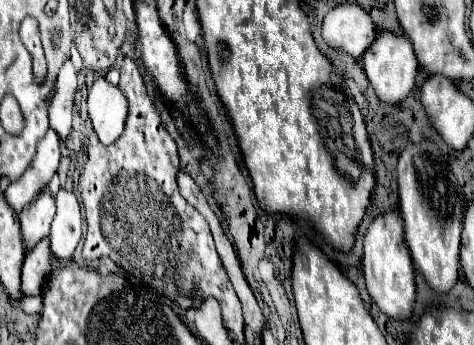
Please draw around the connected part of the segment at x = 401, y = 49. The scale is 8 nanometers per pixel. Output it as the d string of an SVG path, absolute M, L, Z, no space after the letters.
M388 30L380 32L378 38L372 42L372 46L364 52L362 56L362 64L364 64L364 72L372 84L372 88L376 90L378 98L382 102L390 102L390 104L398 104L402 102L410 90L414 90L416 86L416 74L418 74L418 62L416 62L416 54L412 50L412 42L408 42L408 38L392 34Z

